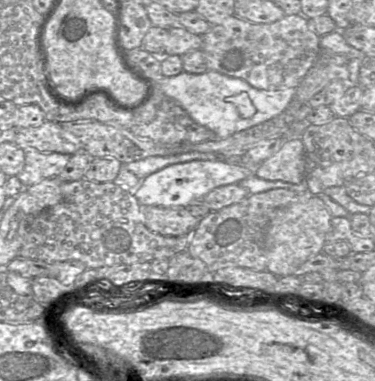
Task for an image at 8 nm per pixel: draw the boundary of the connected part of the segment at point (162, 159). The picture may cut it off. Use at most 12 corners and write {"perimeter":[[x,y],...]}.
{"perimeter":[[191,151],[149,156],[122,166],[142,180],[168,165],[217,160],[217,153]]}

